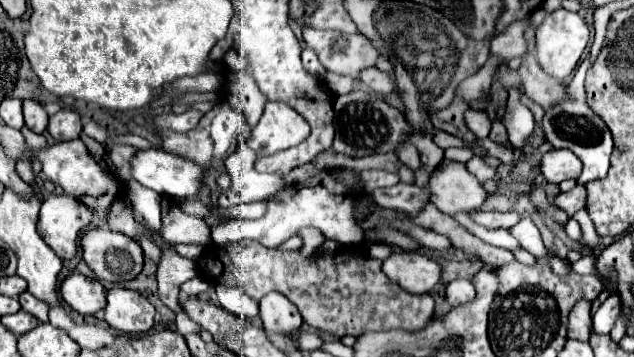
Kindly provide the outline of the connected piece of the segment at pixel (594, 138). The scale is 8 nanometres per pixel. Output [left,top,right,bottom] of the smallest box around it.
[542,61,612,185]

